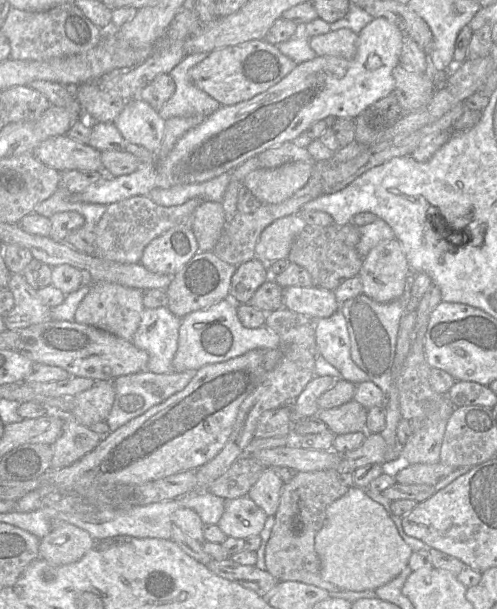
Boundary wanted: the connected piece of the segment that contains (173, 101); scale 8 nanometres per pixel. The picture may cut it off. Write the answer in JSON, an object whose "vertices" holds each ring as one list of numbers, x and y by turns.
{"vertices":[[208,53,187,54,169,73,176,89,172,97,157,113,165,121,174,117,208,116,221,104,204,91,197,88,189,77,189,71,204,60]]}

